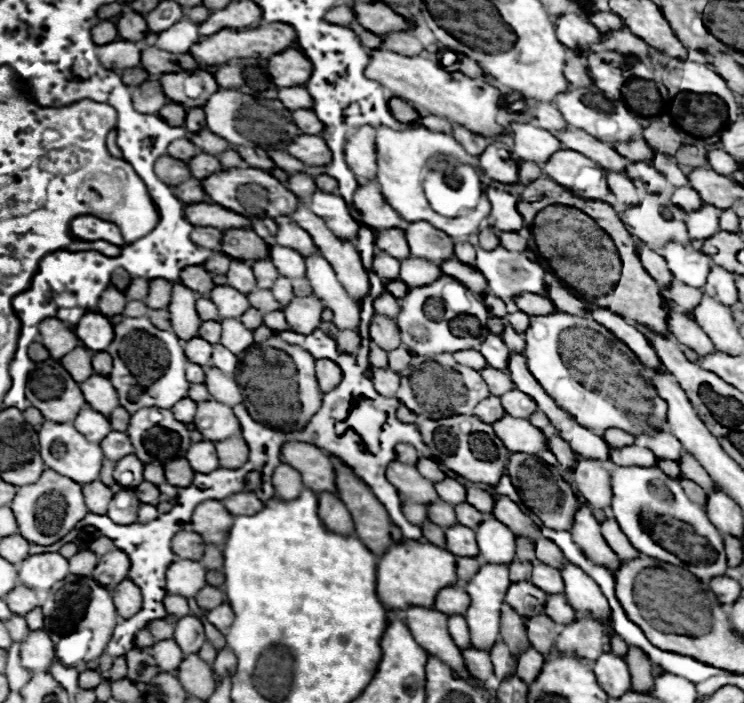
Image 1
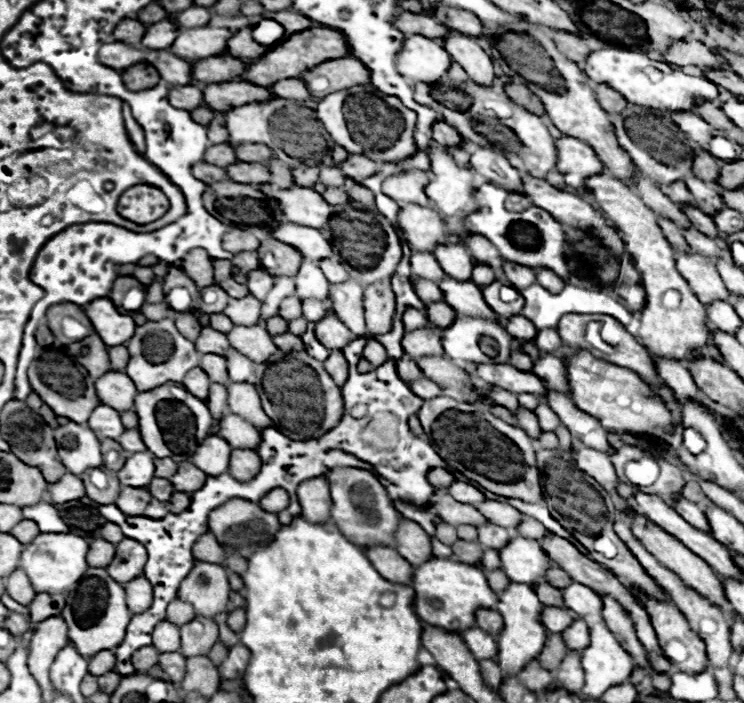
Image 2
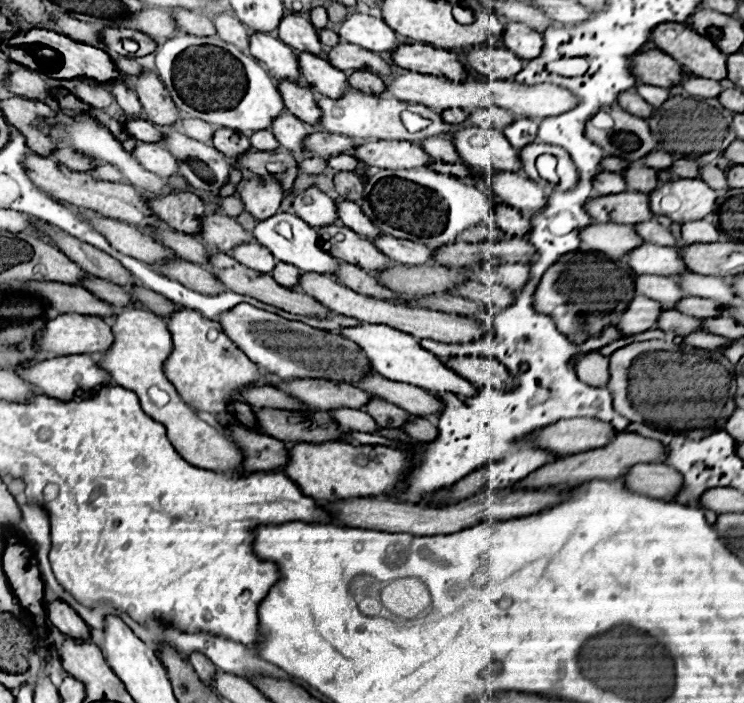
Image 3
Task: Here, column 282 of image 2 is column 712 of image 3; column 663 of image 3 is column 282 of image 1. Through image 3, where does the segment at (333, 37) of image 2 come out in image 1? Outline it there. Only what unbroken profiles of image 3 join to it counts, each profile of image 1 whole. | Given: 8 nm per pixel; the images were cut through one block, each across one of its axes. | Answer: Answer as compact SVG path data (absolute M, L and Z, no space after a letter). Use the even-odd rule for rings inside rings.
M262 22L260 26L256 28L242 28L242 30L230 30L230 28L224 28L216 34L210 34L210 36L202 36L200 42L196 42L192 48L190 48L190 54L194 56L194 60L198 62L204 62L208 66L214 66L214 64L224 64L226 60L230 58L248 58L248 56L260 56L260 58L268 58L272 54L278 54L290 46L294 46L294 30L292 26L286 26L286 24L272 24L272 22Z

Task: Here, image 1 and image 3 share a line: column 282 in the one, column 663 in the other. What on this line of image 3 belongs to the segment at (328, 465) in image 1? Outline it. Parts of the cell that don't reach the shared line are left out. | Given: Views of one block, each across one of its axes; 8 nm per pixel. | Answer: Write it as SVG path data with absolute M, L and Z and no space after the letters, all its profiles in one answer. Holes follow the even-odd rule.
M620 432L604 448L594 448L588 452L570 454L570 456L564 456L564 458L548 464L548 466L538 468L534 474L530 474L520 484L516 484L516 488L540 488L540 486L554 486L554 484L568 484L568 482L580 484L586 480L616 480L616 478L622 478L622 474L626 474L626 470L630 466L636 466L638 462L664 462L666 454L668 454L668 450L658 440L650 440L650 438L644 438L638 434Z

